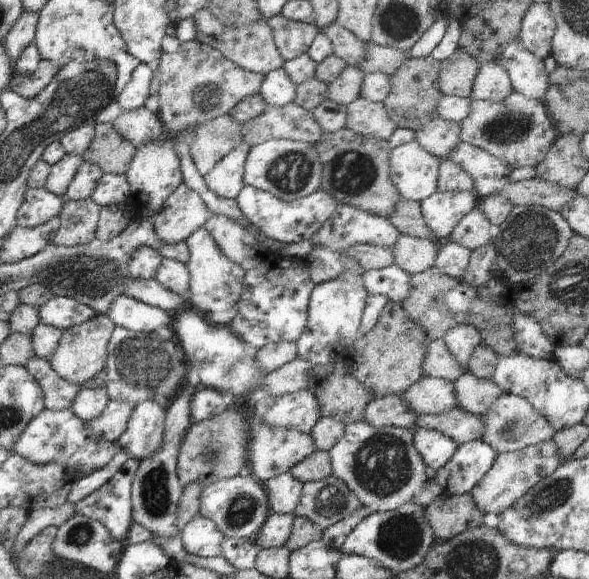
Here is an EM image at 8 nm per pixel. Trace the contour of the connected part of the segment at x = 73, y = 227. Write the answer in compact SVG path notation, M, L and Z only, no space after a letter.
M92 197L67 201L62 207L60 226L51 243L58 246L82 246L93 241L101 208Z

